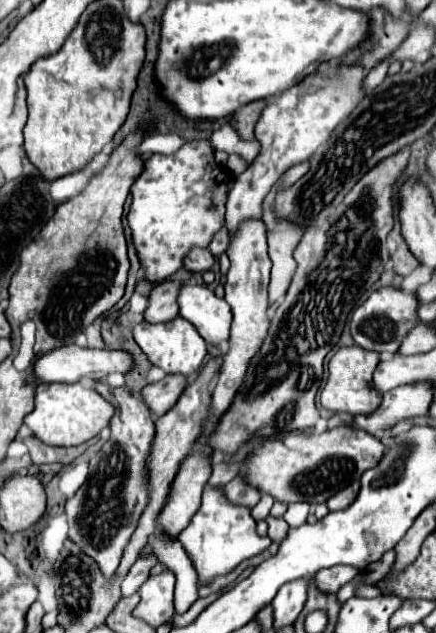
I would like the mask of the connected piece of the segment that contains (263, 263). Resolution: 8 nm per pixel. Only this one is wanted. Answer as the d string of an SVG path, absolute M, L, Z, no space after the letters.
M245 220L229 236L227 256L231 260L231 268L227 274L225 284L225 300L233 310L233 324L231 324L231 338L229 338L229 350L223 356L221 372L217 378L217 386L213 390L213 402L209 410L209 422L215 424L219 416L229 408L235 392L239 390L247 362L255 356L255 352L261 348L263 338L269 330L269 316L267 316L267 284L269 284L269 272L271 272L271 260L267 254L267 226L263 220Z

